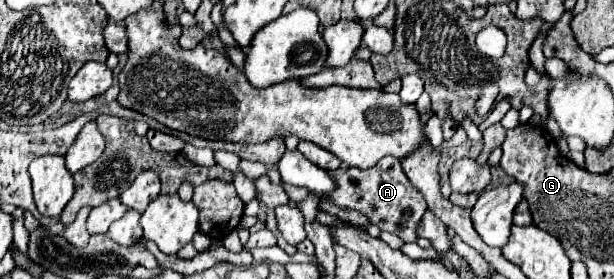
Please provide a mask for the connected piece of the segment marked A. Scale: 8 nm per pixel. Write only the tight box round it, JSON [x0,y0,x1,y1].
[329,156,427,242]

